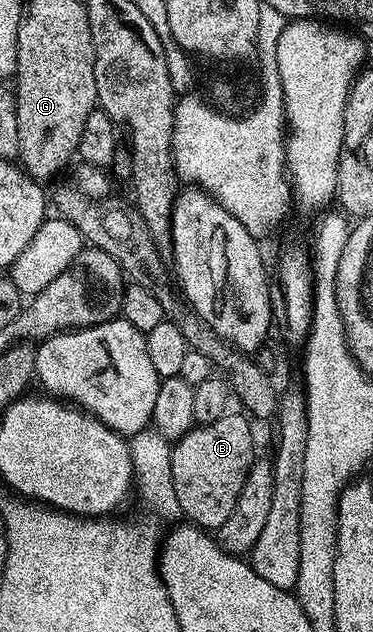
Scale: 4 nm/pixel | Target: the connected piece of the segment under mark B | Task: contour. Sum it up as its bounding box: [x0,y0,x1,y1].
[171,414,257,530]

